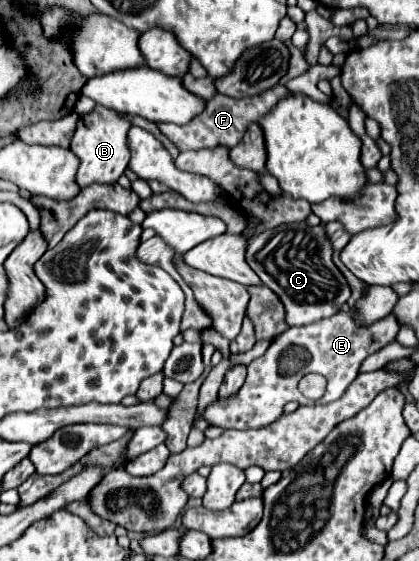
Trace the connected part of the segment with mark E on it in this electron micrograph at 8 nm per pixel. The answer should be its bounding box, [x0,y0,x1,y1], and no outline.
[203,313,399,429]

